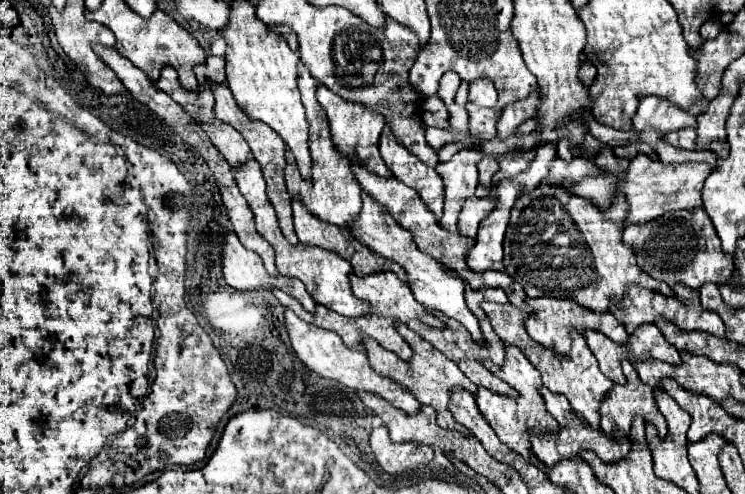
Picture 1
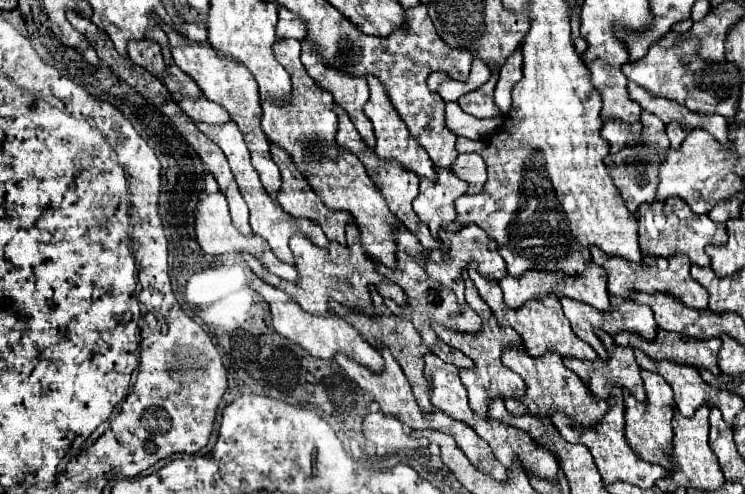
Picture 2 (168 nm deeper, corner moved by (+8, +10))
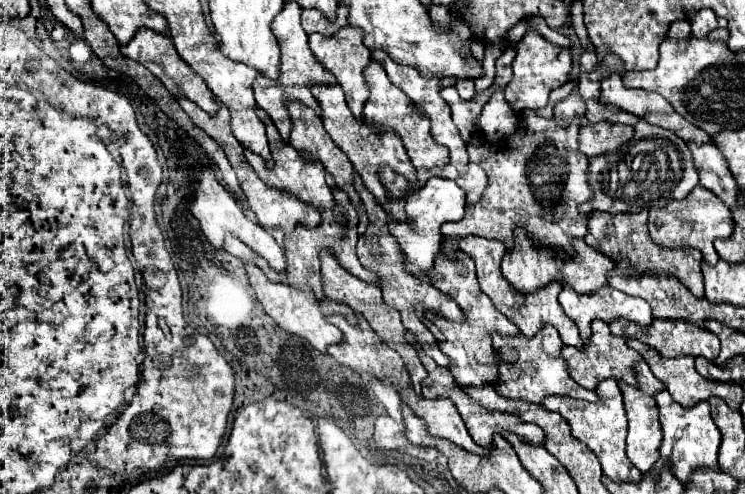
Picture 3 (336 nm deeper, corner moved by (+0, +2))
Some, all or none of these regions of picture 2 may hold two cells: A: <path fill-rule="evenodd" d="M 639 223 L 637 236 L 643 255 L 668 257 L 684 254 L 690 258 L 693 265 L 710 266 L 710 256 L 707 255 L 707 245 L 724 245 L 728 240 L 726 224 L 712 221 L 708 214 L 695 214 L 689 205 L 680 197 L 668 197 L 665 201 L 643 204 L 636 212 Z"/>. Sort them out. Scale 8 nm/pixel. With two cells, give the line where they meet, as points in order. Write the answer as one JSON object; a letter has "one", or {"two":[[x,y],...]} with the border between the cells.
{"A":"one"}

